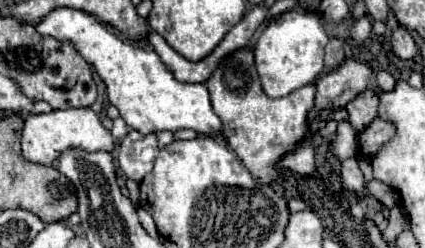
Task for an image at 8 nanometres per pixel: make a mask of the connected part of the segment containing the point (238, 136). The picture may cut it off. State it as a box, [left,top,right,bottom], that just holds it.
[205,47,315,183]

